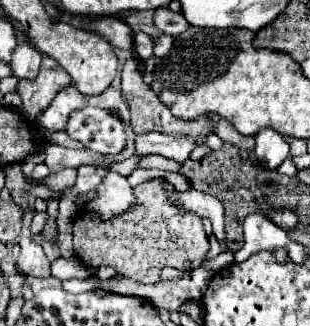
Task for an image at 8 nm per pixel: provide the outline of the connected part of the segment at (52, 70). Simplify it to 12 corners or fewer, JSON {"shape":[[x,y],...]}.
{"shape":[[44,57],[34,81],[18,81],[22,115],[34,121],[54,95],[72,85],[54,59]]}

